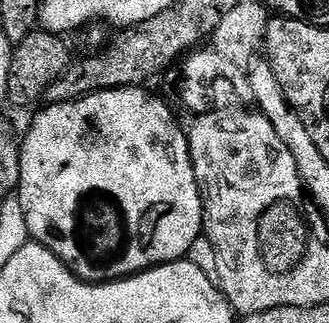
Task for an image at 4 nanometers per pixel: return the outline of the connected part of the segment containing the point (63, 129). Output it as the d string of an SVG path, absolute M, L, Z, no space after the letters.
M133 87L130 89L103 89L97 93L89 93L86 97L79 97L77 101L63 101L60 105L48 105L44 110L37 115L32 121L32 126L28 129L28 134L23 134L22 144L20 146L20 163L21 163L21 177L18 186L18 196L25 209L25 225L27 225L27 236L33 242L46 246L56 256L60 262L68 266L76 276L82 278L84 281L91 281L93 283L103 283L105 281L123 281L125 277L134 277L138 273L145 273L148 269L155 269L157 265L168 265L171 261L178 261L189 256L188 253L192 249L192 244L196 240L201 240L202 230L204 228L204 198L201 194L196 176L194 175L194 167L192 166L192 156L188 150L188 136L184 129L180 130L180 125L176 122L174 114L168 110L168 105L164 101L159 101L152 93L147 93L147 88Z

